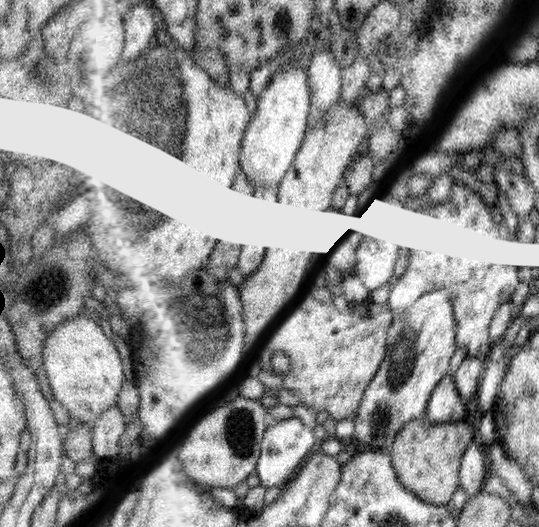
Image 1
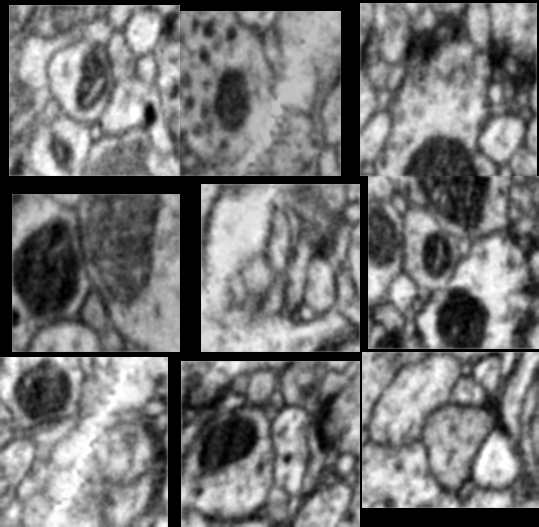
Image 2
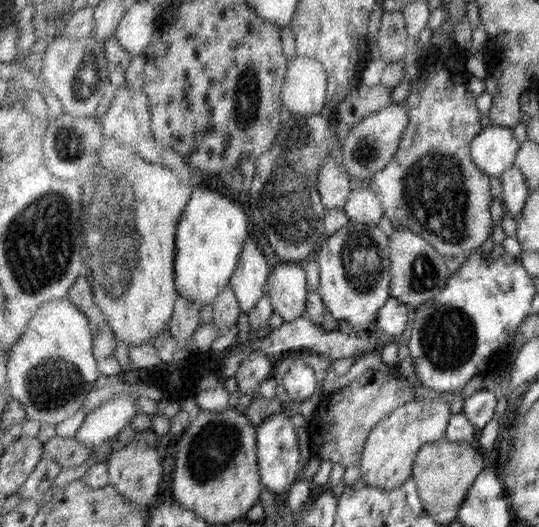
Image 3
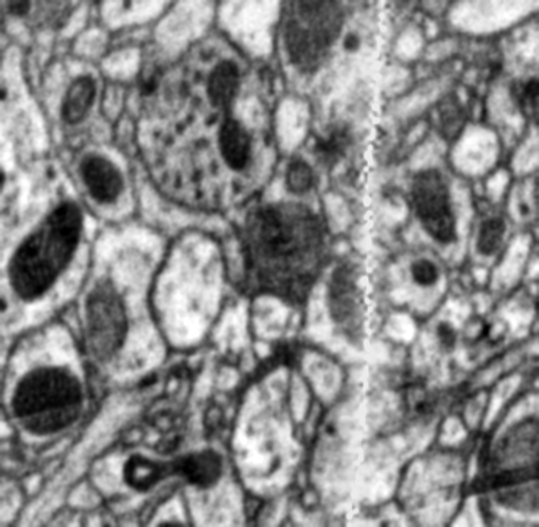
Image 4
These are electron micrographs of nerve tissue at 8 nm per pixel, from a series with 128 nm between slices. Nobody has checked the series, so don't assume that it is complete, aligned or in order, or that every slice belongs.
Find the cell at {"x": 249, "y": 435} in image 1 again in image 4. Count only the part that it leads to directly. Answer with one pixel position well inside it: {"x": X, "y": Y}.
{"x": 129, "y": 476}

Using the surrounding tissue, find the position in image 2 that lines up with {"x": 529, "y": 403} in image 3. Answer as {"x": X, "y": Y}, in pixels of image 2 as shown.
{"x": 536, "y": 375}

